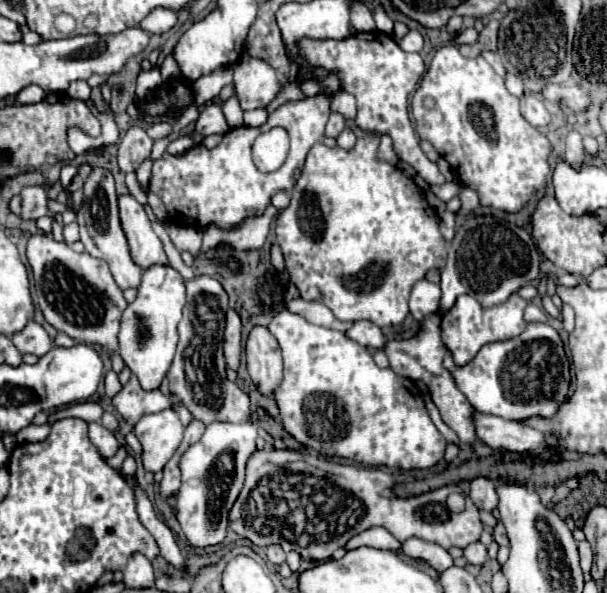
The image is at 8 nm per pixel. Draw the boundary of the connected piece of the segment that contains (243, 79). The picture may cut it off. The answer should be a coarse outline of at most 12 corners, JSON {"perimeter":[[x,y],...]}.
{"perimeter":[[241,55],[233,87],[243,111],[269,105],[281,77]]}

